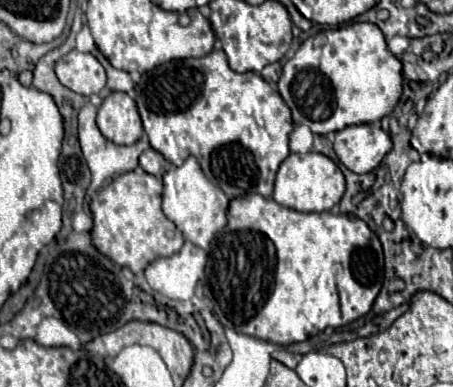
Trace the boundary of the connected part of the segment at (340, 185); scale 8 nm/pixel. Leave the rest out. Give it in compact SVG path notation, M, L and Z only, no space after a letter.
M290 153L278 169L272 197L276 203L296 211L322 213L322 211L330 211L332 205L340 203L344 191L346 191L344 175L332 159L328 159L322 153L306 153L306 155Z

